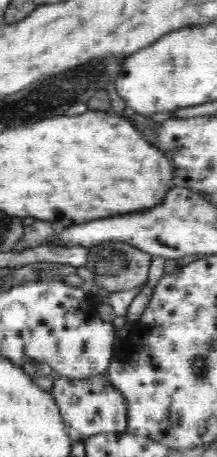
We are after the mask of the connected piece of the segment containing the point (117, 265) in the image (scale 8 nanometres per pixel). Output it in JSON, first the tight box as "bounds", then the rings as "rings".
{"bounds":[84,240,152,292],"rings":[[[108,240],[89,248],[88,260],[84,266],[93,273],[98,286],[106,288],[109,292],[122,292],[147,282],[150,262],[152,262],[150,253],[124,241]]]}

